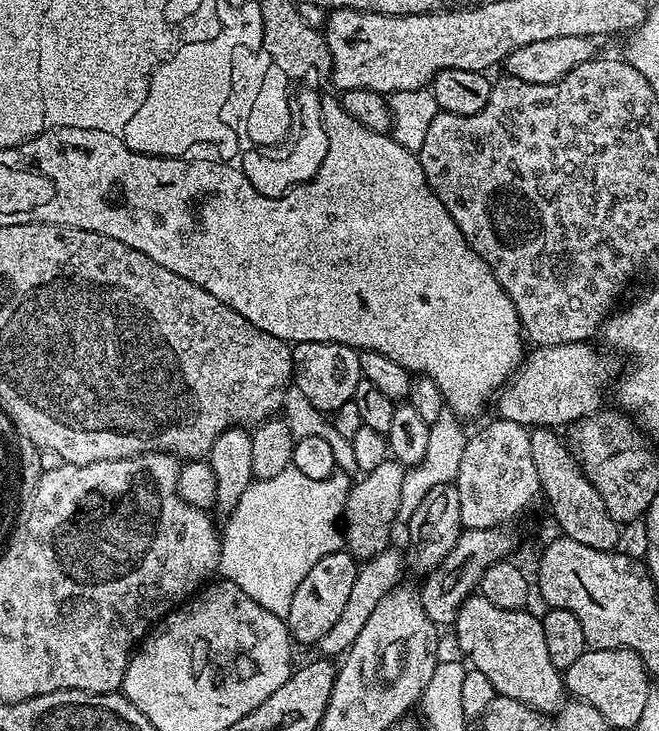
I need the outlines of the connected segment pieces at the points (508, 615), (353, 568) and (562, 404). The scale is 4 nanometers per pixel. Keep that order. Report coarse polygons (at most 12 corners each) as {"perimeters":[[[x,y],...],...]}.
{"perimeters":[[[473,594],[454,631],[496,696],[566,700],[539,615]],[[326,554],[286,609],[297,645],[319,645],[342,618],[358,560]],[[580,338],[533,347],[495,415],[559,429],[605,407],[617,375]]]}

